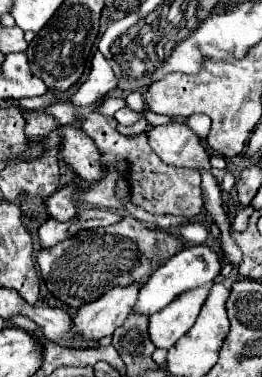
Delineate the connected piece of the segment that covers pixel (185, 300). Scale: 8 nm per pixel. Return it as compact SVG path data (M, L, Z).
M207 282L195 290L179 294L179 298L149 318L149 336L157 348L169 350L195 324L195 318L205 304L211 286L213 282Z

